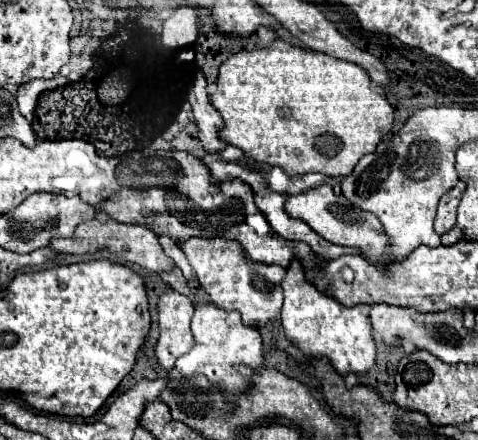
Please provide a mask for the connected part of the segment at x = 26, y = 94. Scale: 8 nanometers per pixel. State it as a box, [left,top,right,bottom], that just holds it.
[17,75,69,121]

